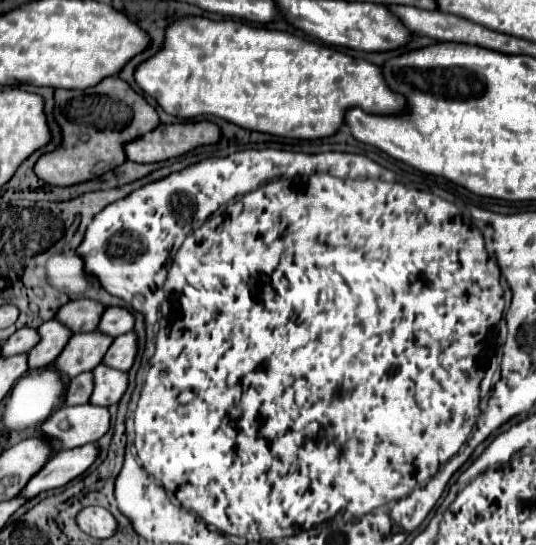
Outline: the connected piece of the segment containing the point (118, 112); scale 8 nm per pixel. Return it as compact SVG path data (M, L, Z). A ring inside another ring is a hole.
M105 77L101 83L83 91L55 89L53 97L53 115L63 141L55 151L41 155L33 167L33 173L49 185L67 187L111 171L125 161L125 153L121 149L123 143L133 141L159 125L157 111L119 77Z

